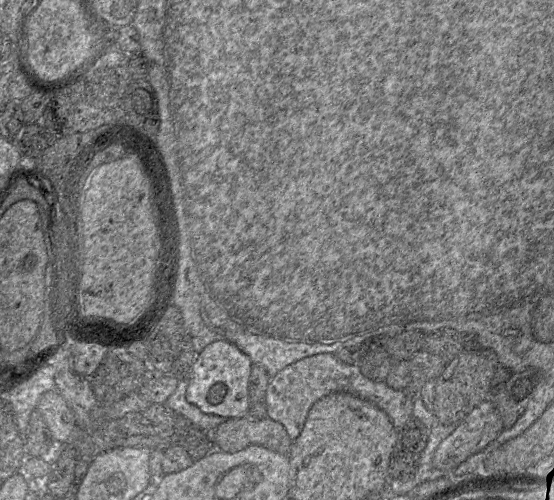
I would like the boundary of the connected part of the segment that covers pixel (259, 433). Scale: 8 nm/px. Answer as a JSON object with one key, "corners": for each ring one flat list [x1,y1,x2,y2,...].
{"corners":[[249,417,226,419,224,422,218,425,213,431,206,433,211,433,211,441,213,442,213,447,215,449,220,449,227,453,235,453,241,451,250,445,260,445,282,455,288,455,289,458,289,451,292,445,292,440,284,426,281,423,270,418,265,418,261,420,254,420]]}

